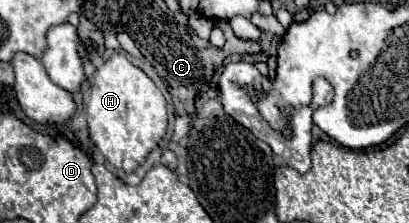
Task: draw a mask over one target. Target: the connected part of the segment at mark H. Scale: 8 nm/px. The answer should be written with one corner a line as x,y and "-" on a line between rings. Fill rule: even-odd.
112,54
96,72
86,100
90,140
112,168
132,172
144,164
148,152
164,138
168,126
166,100
156,84
124,54

